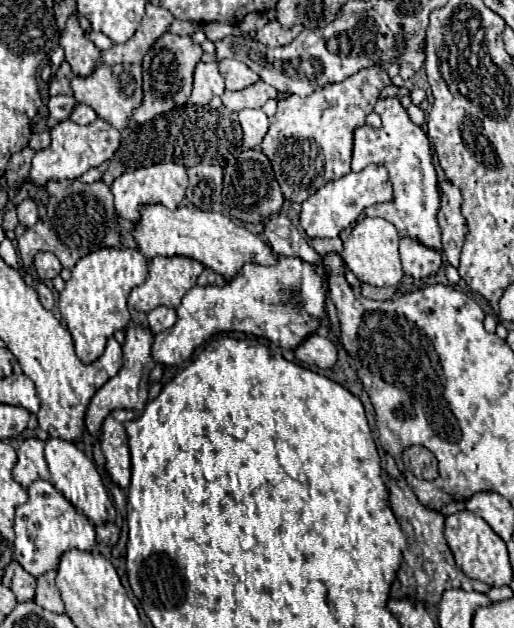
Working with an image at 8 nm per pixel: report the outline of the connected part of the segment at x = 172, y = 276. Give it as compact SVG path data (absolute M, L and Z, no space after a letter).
M156 256L152 262L150 262L150 274L148 274L148 280L134 288L130 292L130 298L128 298L128 306L140 310L140 312L150 312L158 306L166 306L166 308L178 308L180 306L180 300L182 296L194 288L196 284L196 278L202 274L204 266L194 260L194 258L186 258L186 256Z

